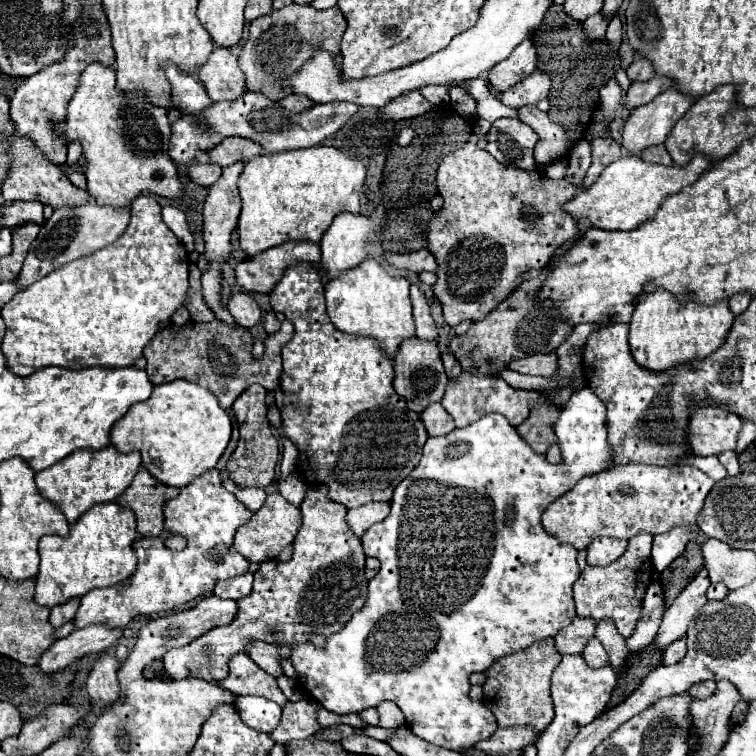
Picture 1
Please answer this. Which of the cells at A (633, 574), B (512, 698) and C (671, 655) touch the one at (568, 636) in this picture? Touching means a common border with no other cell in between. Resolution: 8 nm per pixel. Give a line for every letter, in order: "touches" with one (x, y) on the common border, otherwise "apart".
A: touches (587, 617)
B: touches (555, 648)
C: apart

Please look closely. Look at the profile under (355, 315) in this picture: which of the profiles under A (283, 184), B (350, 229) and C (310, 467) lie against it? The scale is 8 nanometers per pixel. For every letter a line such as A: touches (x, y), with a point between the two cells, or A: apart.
A: apart
B: touches (348, 269)
C: touches (350, 333)

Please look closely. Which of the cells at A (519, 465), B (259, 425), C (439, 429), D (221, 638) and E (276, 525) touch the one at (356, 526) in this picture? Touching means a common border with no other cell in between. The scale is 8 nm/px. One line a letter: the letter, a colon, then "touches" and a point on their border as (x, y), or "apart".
A: touches (379, 521)
B: apart
C: apart
D: touches (349, 526)
E: apart

